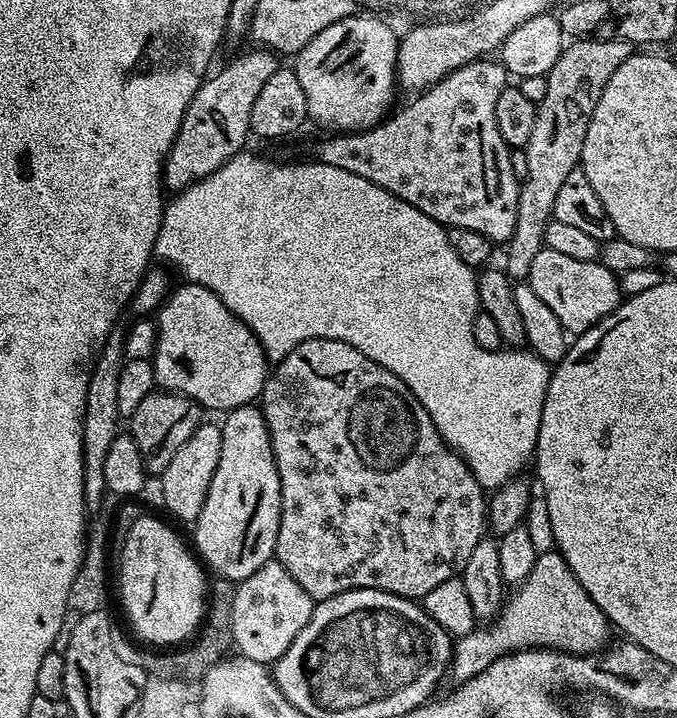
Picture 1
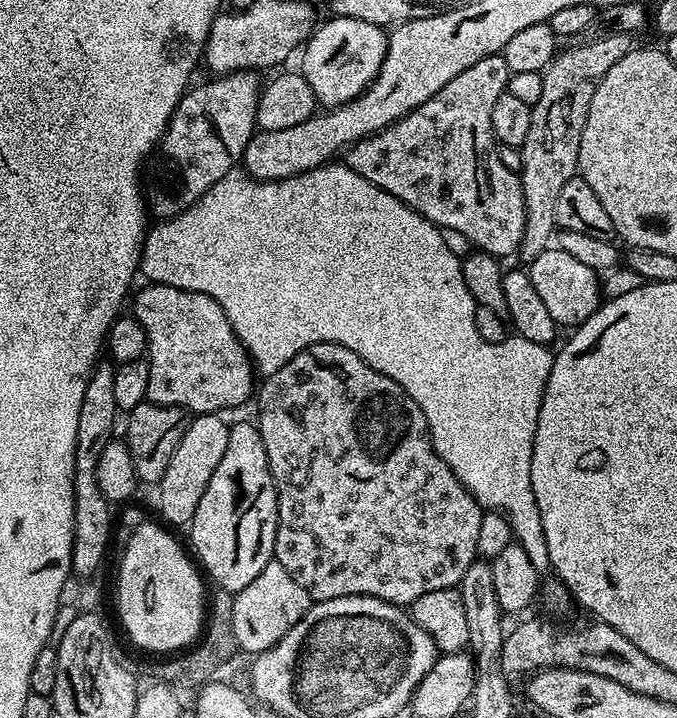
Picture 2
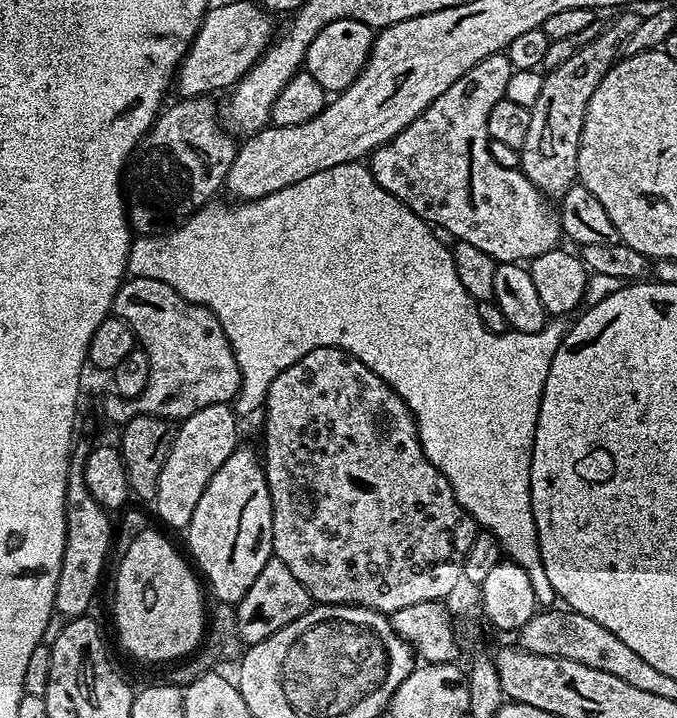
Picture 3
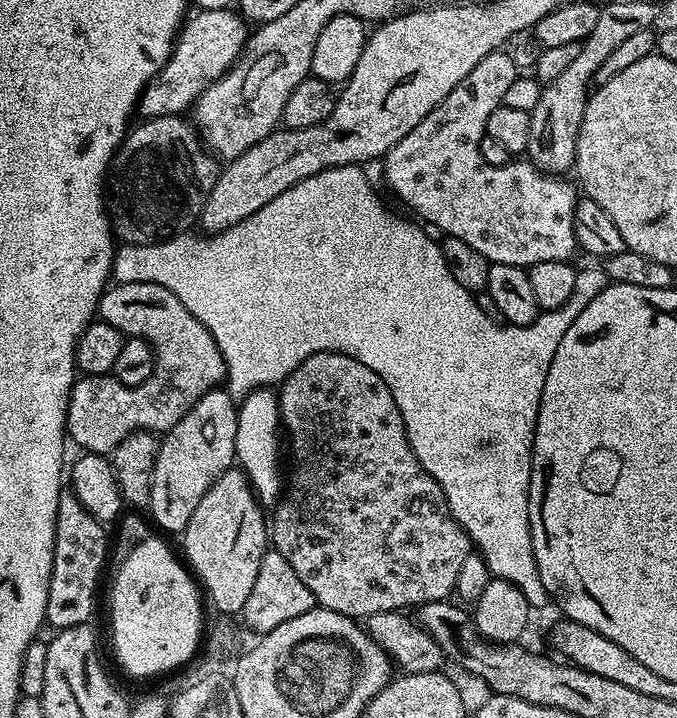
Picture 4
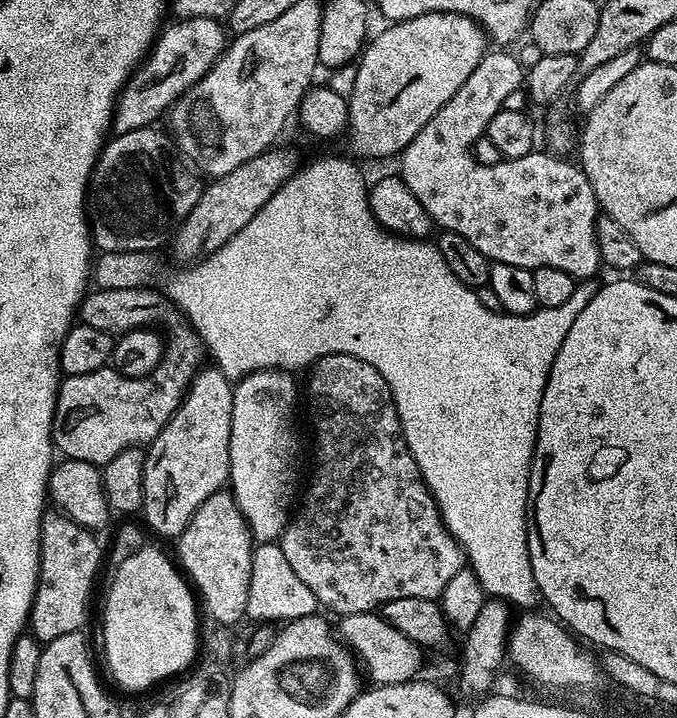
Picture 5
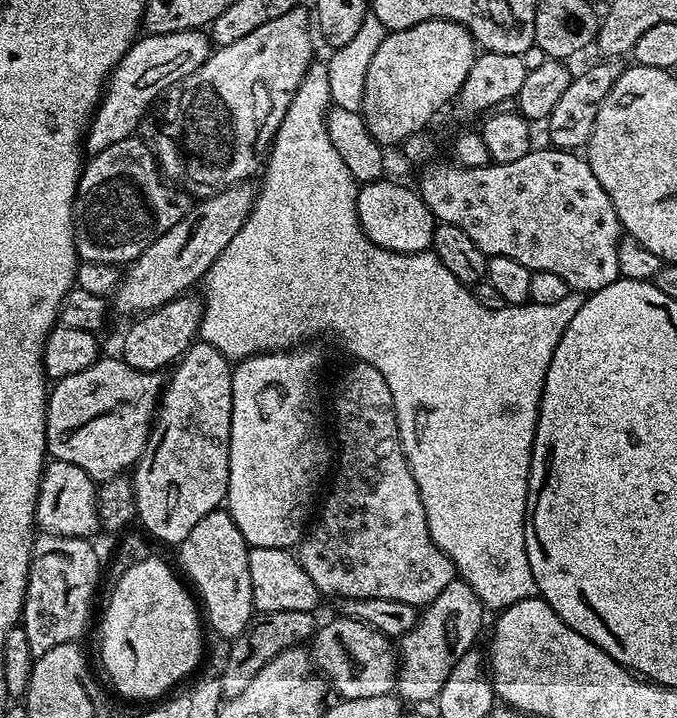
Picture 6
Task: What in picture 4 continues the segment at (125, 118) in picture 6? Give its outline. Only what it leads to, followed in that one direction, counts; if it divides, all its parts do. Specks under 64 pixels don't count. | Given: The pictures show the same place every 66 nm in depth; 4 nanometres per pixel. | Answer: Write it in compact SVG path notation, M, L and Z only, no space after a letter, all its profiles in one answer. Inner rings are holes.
M231 7L218 10L201 8L193 11L185 19L176 43L172 45L170 58L141 94L139 115L151 118L187 113L210 85L219 82L235 66L249 35L250 28L244 17Z

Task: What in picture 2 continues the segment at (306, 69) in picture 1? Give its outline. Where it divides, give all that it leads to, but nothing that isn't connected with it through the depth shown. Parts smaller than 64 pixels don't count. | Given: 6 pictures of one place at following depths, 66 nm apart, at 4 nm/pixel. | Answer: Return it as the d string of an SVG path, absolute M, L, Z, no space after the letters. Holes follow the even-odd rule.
M332 16L323 24L324 21L303 45L304 57L298 68L310 82L317 105L333 109L356 100L372 85L388 53L389 33L379 24L349 16Z

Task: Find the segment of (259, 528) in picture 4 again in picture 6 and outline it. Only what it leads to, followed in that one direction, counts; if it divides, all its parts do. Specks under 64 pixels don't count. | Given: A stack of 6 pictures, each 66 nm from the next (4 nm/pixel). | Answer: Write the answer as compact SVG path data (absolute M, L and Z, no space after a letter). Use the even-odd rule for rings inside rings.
M217 510L206 514L206 518L202 518L202 522L198 522L198 526L194 526L194 530L190 530L190 534L186 534L186 538L178 545L180 560L184 563L185 573L183 572L183 575L187 577L190 584L190 579L192 579L191 587L198 593L198 600L202 605L207 627L209 624L218 635L228 636L227 638L235 638L247 632L248 625L254 619L248 549L248 543L242 538L242 530L238 530L238 526L234 526L234 518L226 510Z

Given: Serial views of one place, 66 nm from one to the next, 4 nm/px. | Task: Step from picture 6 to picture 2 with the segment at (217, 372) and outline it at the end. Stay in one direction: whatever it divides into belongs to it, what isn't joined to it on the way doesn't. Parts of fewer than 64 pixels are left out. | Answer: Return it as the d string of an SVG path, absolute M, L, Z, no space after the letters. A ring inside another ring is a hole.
M220 414L197 415L182 434L182 442L178 442L166 466L166 474L162 474L158 485L160 512L169 525L191 525L194 510L198 510L198 502L202 502L202 494L206 494L210 486L210 474L218 470L218 462L222 462L222 454L226 451L226 438L230 424L224 419L225 417Z

